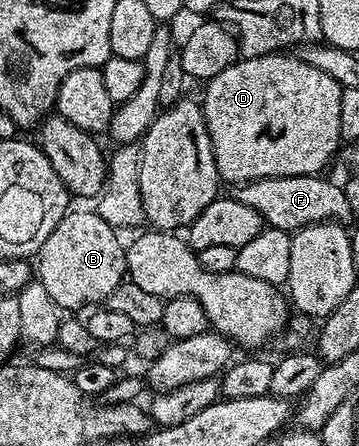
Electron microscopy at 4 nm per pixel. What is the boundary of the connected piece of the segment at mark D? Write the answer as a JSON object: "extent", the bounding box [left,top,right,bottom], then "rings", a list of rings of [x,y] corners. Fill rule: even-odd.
{"extent":[203,52,342,183],"rings":[[[278,52],[258,58],[241,58],[223,68],[219,76],[204,83],[203,109],[211,148],[215,152],[217,176],[222,183],[254,182],[271,176],[320,175],[342,145],[339,132],[339,96],[341,83],[319,68],[311,68],[289,52]]]}

